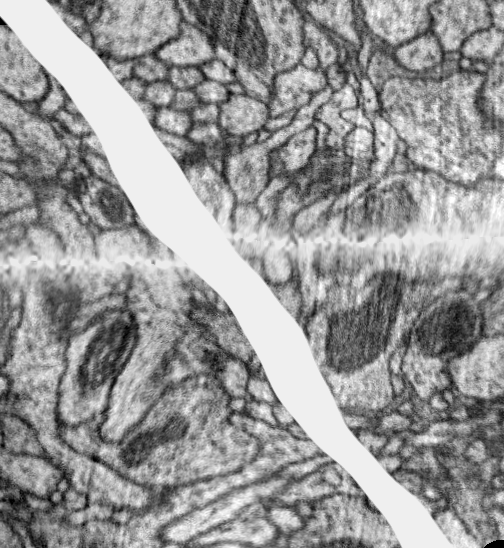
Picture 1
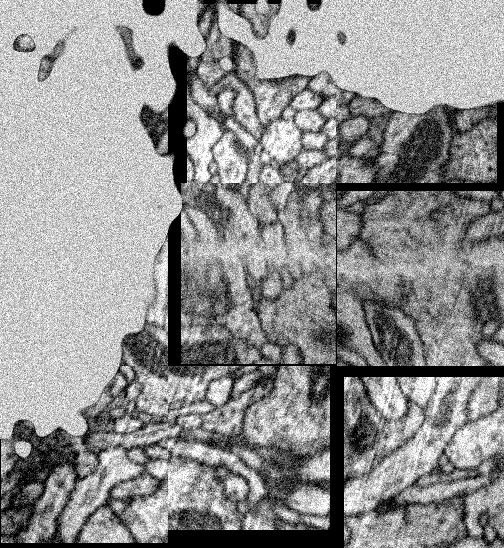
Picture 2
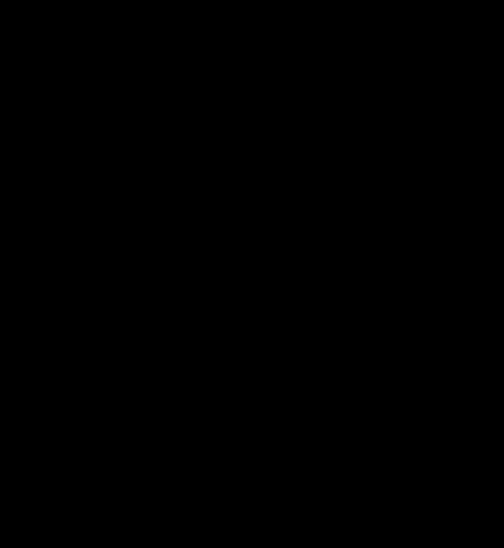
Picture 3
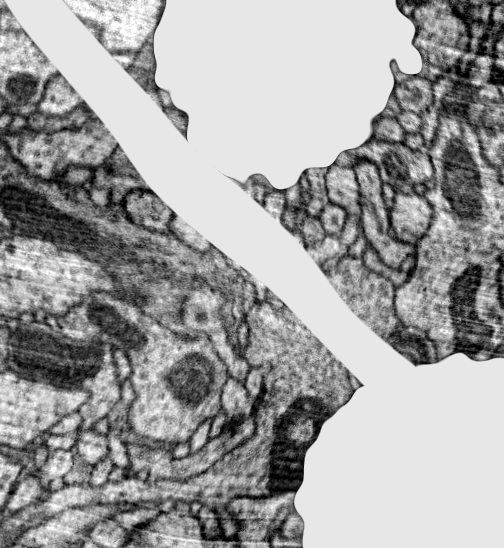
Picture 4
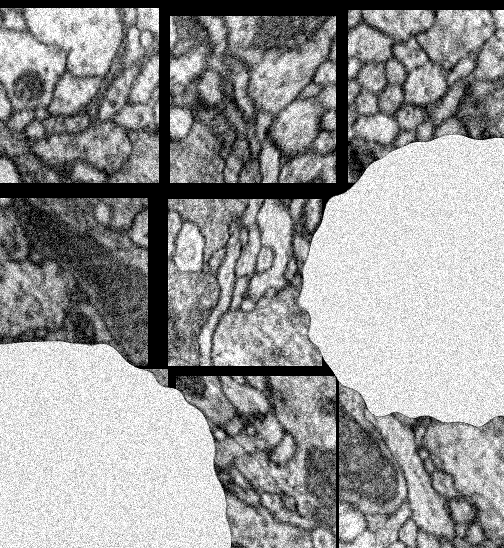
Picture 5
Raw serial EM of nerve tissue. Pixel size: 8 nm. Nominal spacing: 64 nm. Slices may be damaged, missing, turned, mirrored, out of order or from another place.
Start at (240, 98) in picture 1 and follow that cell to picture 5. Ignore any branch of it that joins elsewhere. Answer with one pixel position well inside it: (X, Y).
(299, 123)

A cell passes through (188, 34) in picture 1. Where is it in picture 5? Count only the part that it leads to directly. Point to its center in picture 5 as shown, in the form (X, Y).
(365, 42)

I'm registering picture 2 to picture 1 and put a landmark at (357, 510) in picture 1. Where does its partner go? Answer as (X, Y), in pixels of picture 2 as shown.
(167, 491)

